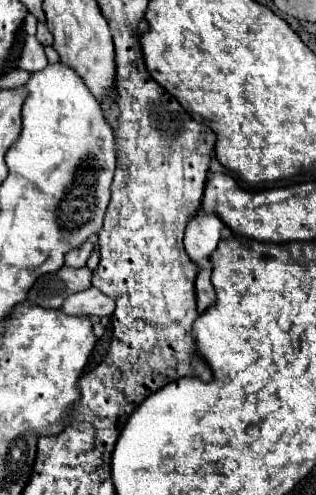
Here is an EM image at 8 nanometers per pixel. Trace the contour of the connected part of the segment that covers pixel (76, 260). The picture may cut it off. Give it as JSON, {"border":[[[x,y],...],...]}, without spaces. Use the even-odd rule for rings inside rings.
{"border":[[[87,239],[81,247],[77,247],[75,251],[69,251],[69,255],[65,257],[65,265],[67,267],[85,267],[91,251],[93,251],[93,243]]]}

